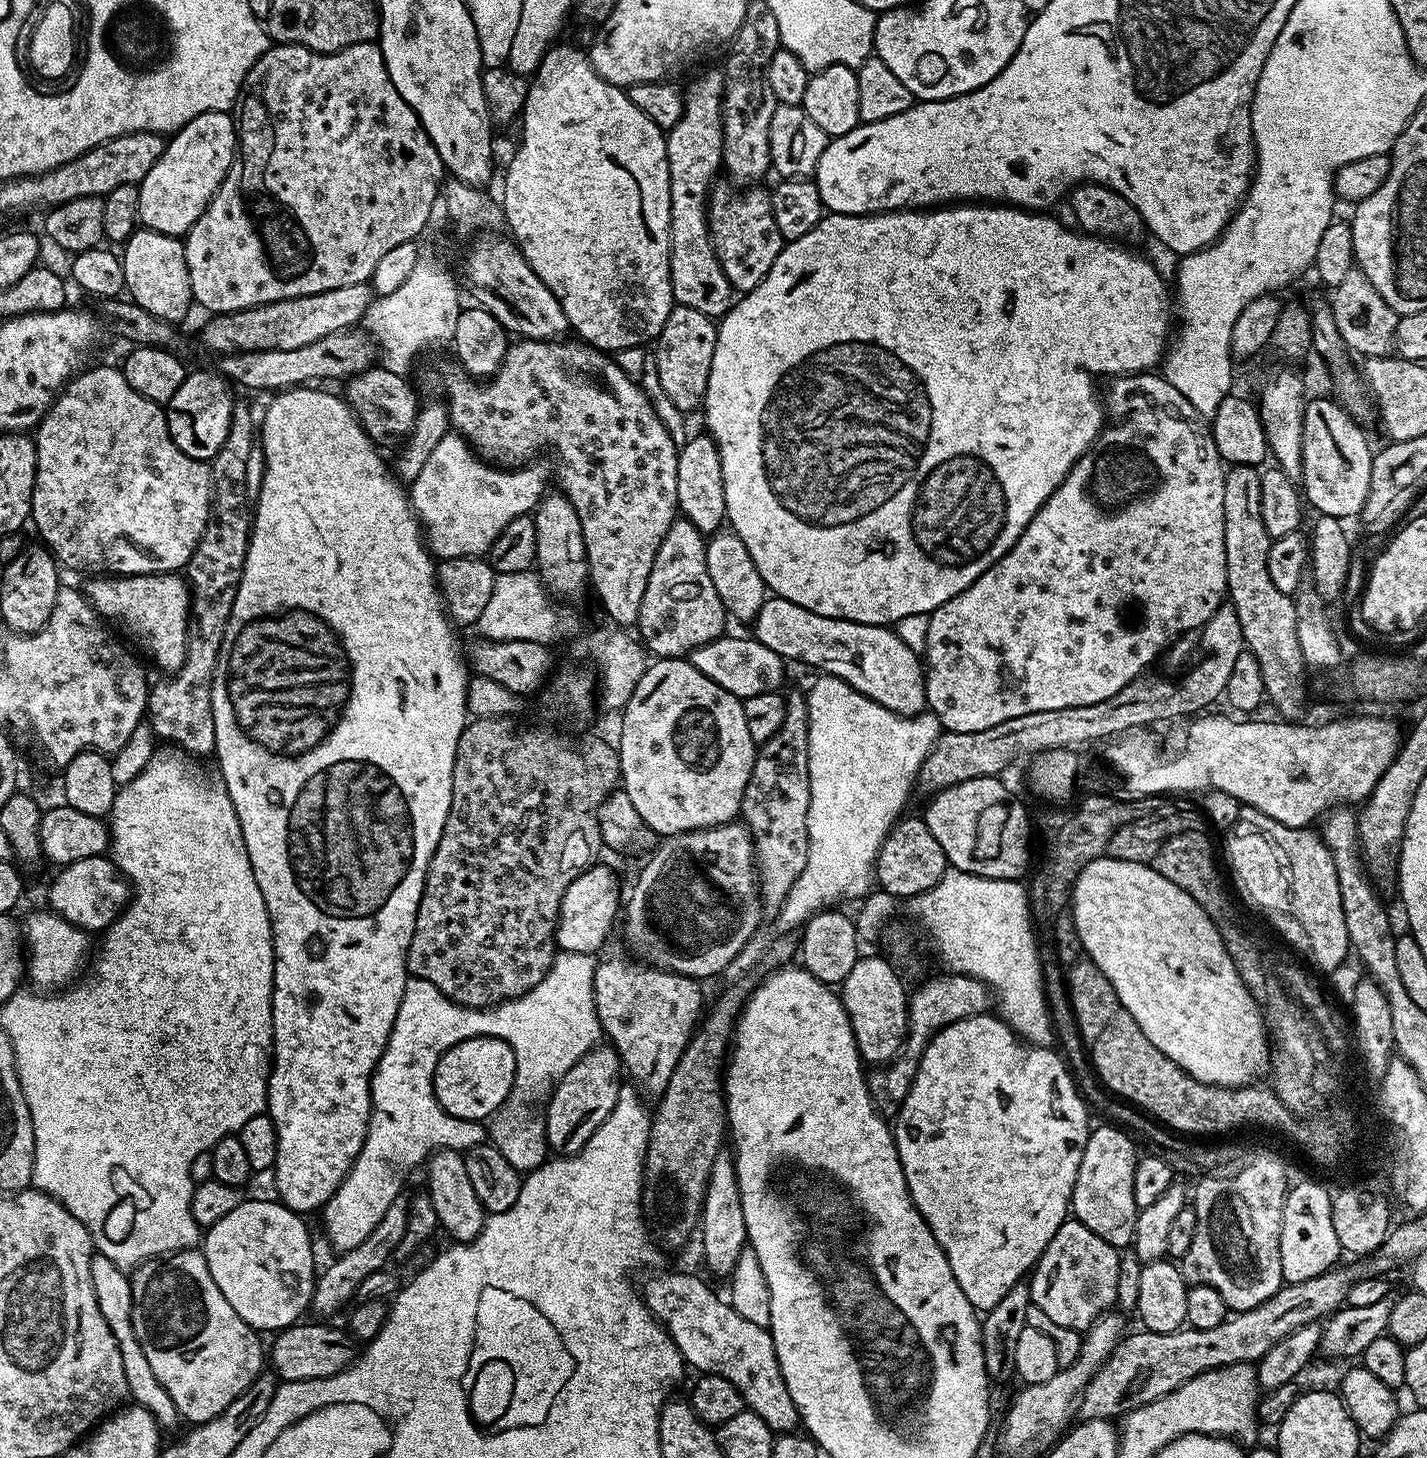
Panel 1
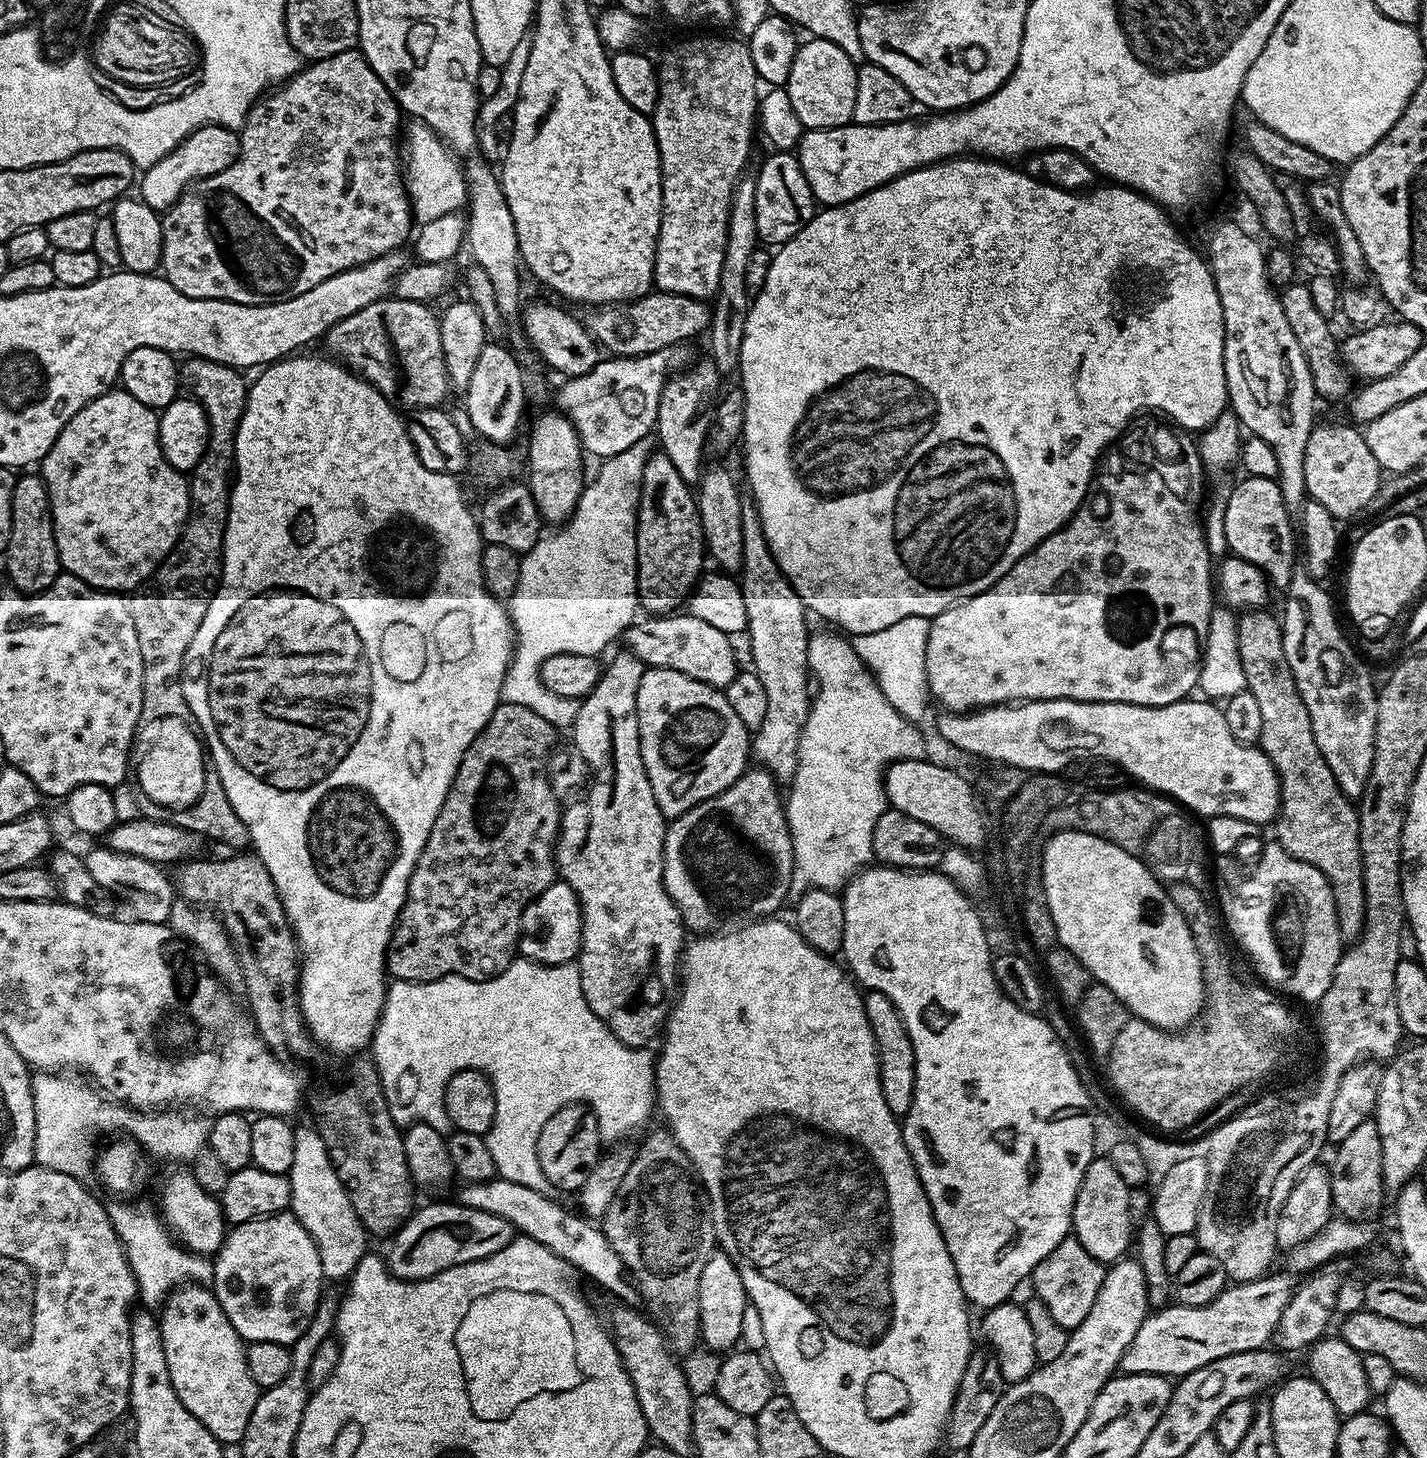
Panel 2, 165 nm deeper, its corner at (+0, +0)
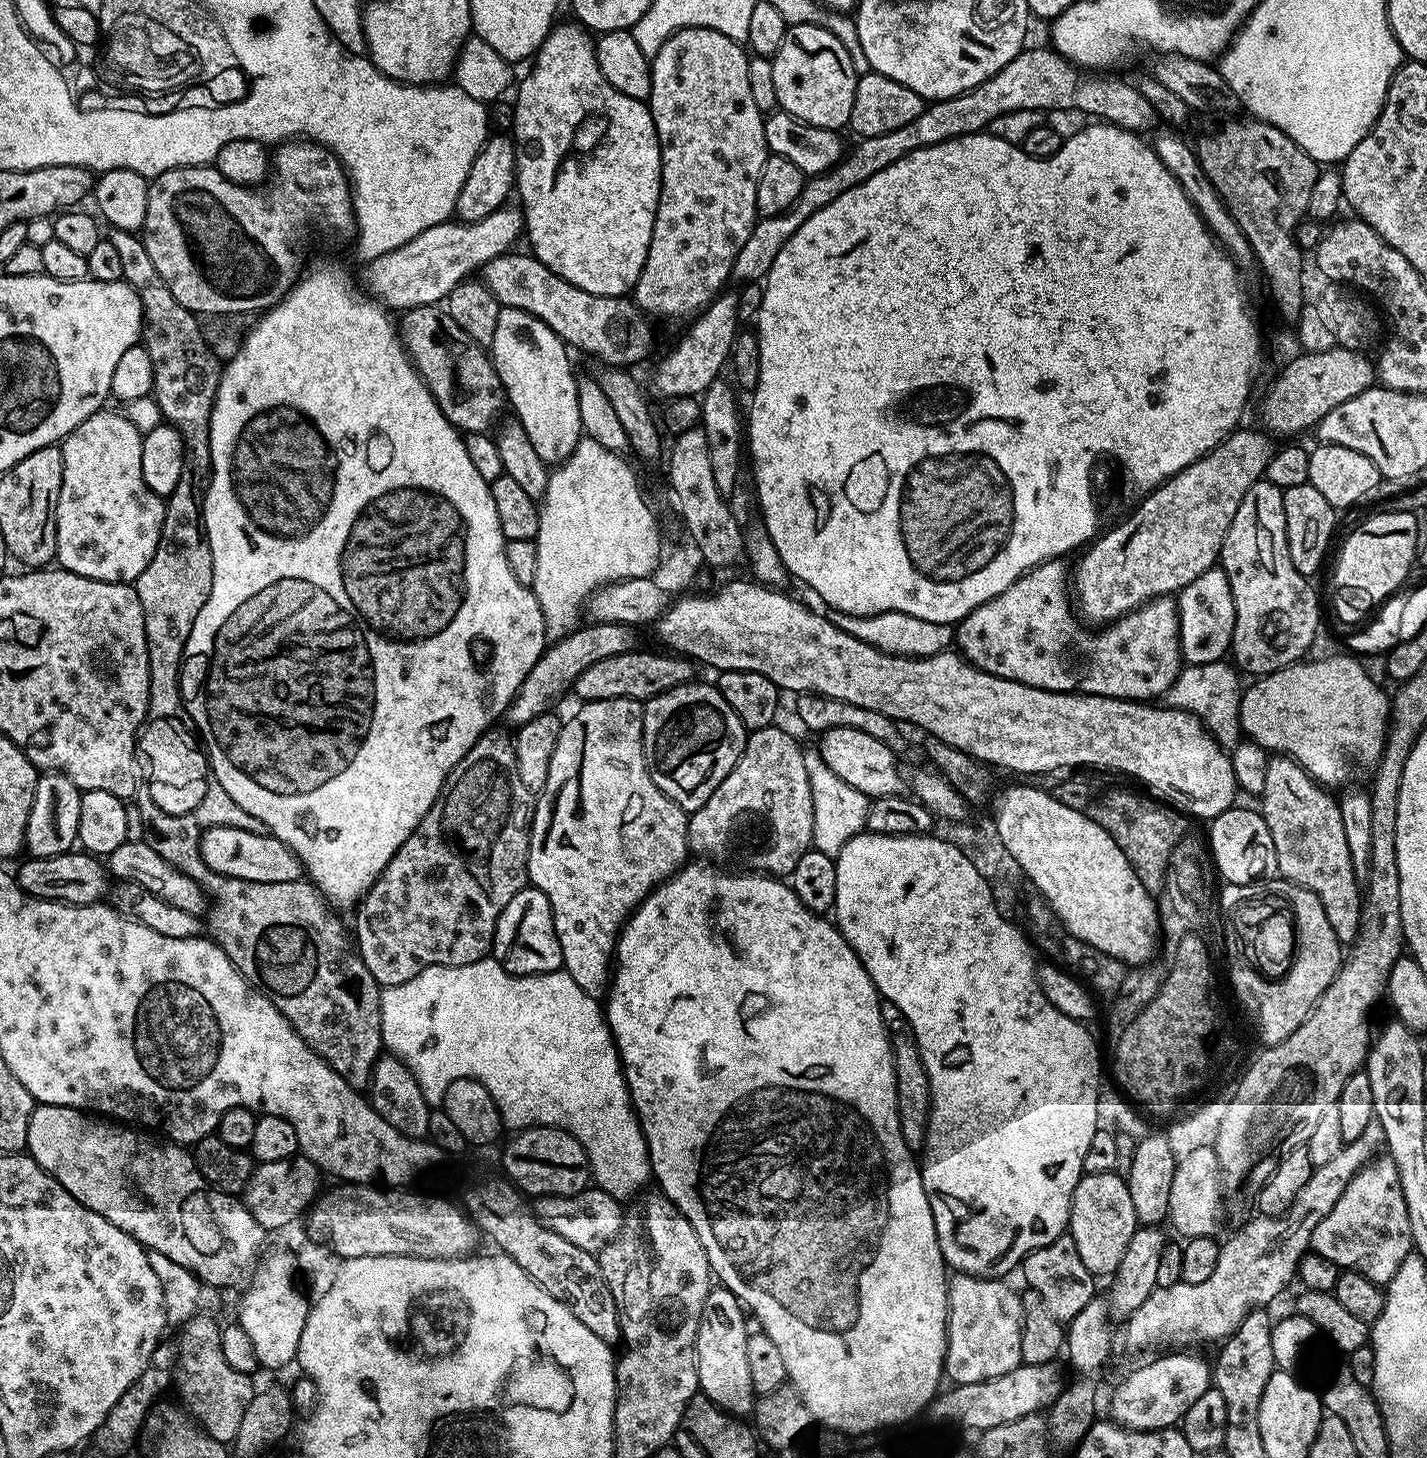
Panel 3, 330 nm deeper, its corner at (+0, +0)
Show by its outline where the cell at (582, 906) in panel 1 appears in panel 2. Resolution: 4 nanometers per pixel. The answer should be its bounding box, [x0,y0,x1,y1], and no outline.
[518,882,582,964]

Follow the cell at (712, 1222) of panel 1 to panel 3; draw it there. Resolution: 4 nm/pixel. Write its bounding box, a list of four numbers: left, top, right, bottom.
[696,1286,754,1418]

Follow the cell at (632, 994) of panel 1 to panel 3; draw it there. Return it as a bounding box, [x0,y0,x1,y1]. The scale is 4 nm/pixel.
[528,698,689,998]

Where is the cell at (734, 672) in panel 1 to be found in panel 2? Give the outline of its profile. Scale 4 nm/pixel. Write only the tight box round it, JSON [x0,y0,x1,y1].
[623,614,738,689]

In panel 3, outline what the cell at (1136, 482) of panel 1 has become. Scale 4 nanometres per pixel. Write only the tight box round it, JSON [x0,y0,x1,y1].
[954,558,1182,702]

